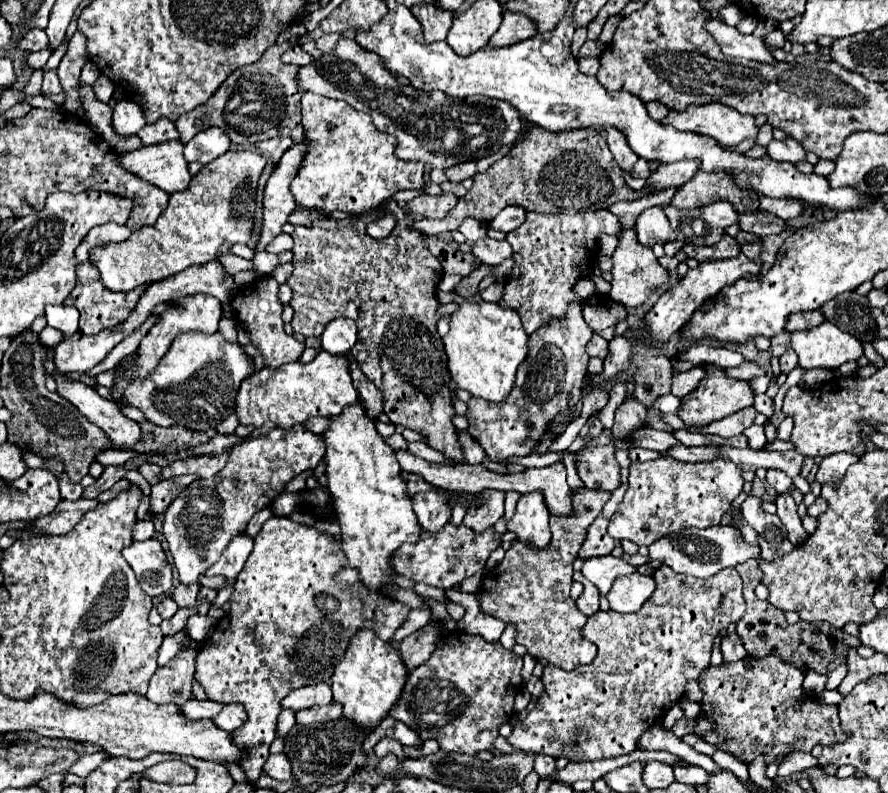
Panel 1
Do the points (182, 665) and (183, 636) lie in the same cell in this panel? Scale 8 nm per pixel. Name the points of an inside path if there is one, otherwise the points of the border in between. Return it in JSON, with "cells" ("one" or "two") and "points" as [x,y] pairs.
{"cells":"two","points":[[158,667],[170,664],[171,660],[174,660],[175,656],[180,655],[188,645],[191,645],[192,641]]}

